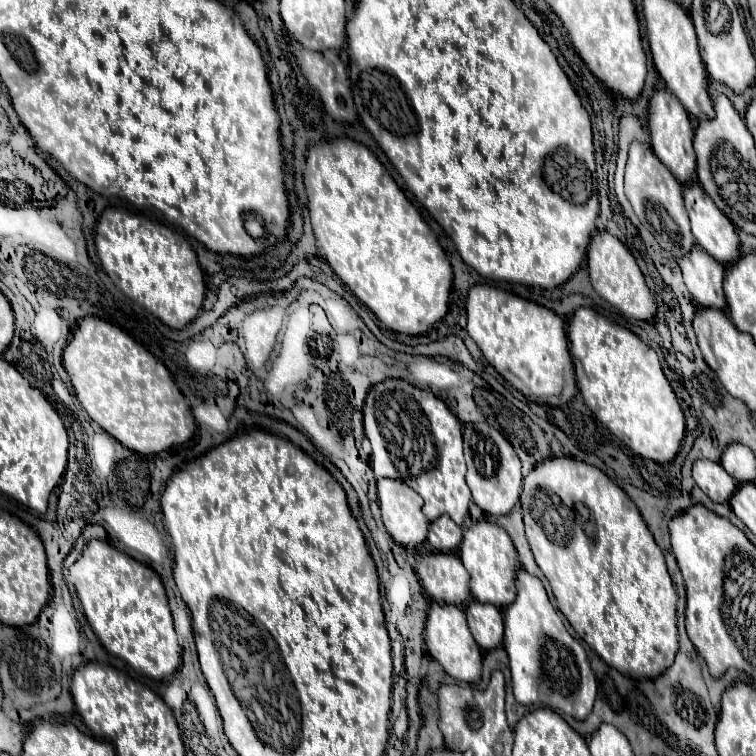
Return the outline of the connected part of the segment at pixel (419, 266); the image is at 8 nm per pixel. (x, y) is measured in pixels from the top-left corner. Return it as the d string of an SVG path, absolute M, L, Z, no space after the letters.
M347 137L334 139L333 143L321 141L313 145L307 153L303 179L311 225L325 261L387 329L405 335L421 335L447 315L453 285L451 263L419 211L365 145Z

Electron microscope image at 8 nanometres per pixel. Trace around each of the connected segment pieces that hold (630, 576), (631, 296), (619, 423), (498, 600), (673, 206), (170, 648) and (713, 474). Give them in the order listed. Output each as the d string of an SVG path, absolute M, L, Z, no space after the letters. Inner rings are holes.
M555 457L545 459L541 465L537 465L525 479L523 479L523 493L521 493L521 505L523 505L523 521L525 521L525 535L529 541L529 547L533 551L535 563L547 577L553 595L557 599L559 611L565 615L565 619L571 623L571 627L579 633L579 637L613 669L619 673L625 673L627 677L659 677L673 665L675 653L677 653L677 625L675 625L675 605L677 605L677 591L671 581L671 575L665 565L663 551L657 547L651 531L647 529L639 509L631 501L631 497L617 487L603 471L599 471L593 465L587 465L583 461L575 461L569 457Z
M595 231L587 249L587 265L597 295L601 295L609 305L619 309L627 317L639 321L653 321L657 313L657 299L649 291L635 257L627 251L627 247L617 237L613 237L609 231Z
M577 309L575 315L571 317L569 323L569 343L571 343L571 355L573 355L573 365L575 365L575 375L577 375L577 385L583 395L585 405L593 411L593 415L617 437L621 439L633 453L651 459L655 463L667 463L671 461L685 435L685 417L681 411L681 405L663 375L661 361L655 353L653 347L645 345L635 333L629 329L611 323L609 319L595 315L591 309Z
M479 521L473 523L469 529L463 531L463 543L459 549L461 561L471 575L471 595L475 601L491 603L499 609L511 605L515 601L517 589L515 589L515 573L519 569L517 551L513 547L511 537L503 527L491 521Z
M633 141L631 147L629 147L629 159L627 159L627 167L625 167L625 195L627 195L635 215L639 217L639 221L651 231L655 241L673 259L679 259L693 249L695 241L693 241L693 235L691 235L691 229L689 229L687 211L683 207L683 187L671 175L671 171L657 159L657 155L651 151L651 147L645 145L645 143ZM669 219L675 225L675 233L671 233L671 235L669 235L671 229L667 229L667 223L665 223ZM661 221L665 223L665 227L661 225Z
M89 541L69 571L87 621L109 653L153 679L163 679L177 671L181 665L181 645L173 629L165 587L151 567L117 551L107 541Z
M695 461L693 479L699 485L699 489L715 503L727 503L737 491L737 481L721 467L721 463L715 461Z

